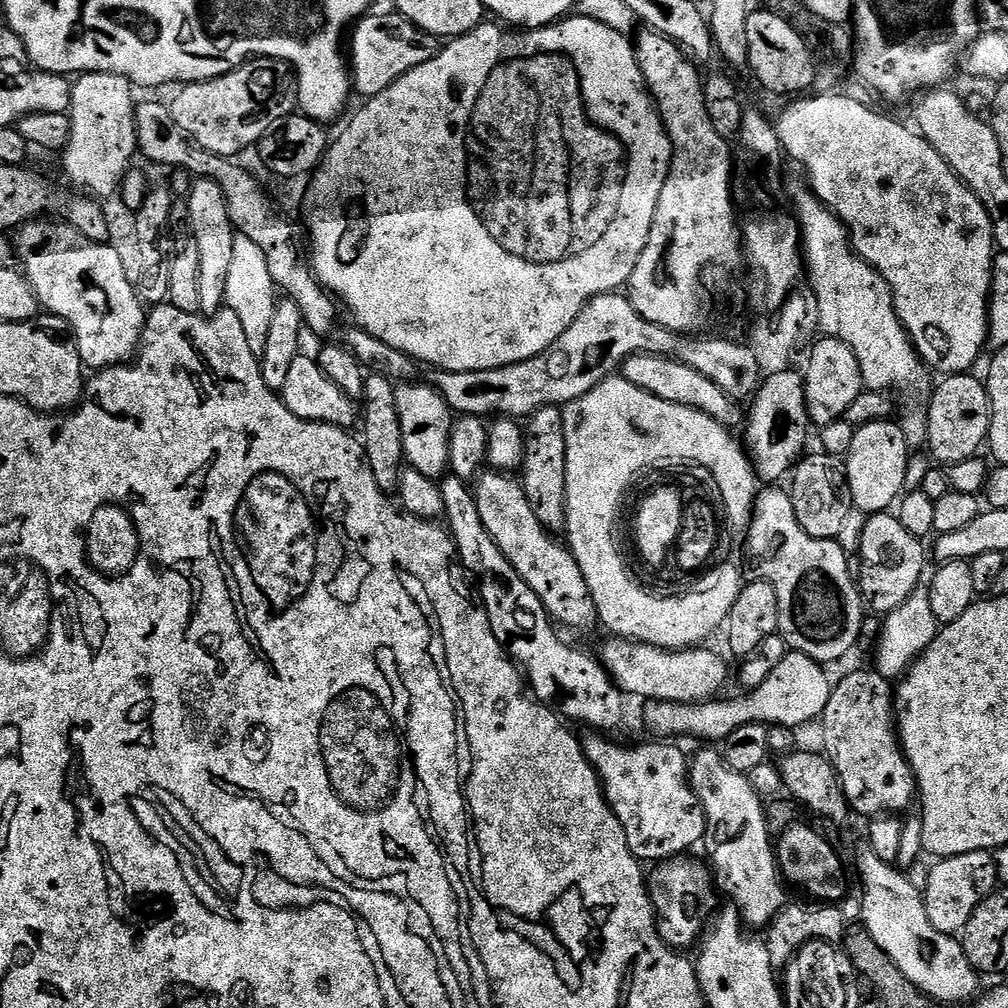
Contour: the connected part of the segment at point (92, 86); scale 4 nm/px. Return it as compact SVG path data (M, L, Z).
M109 72L83 73L72 85L70 119L72 133L68 147L62 153L64 172L81 193L92 198L112 196L121 191L124 179L133 171L132 159L138 156L136 139L137 97L132 97L134 85L125 76Z

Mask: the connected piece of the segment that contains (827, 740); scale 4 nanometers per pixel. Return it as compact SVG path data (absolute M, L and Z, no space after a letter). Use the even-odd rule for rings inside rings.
M875 670L852 672L836 680L822 715L823 722L822 752L836 771L849 809L867 818L907 813L917 799L918 789L916 775L900 747L890 681Z

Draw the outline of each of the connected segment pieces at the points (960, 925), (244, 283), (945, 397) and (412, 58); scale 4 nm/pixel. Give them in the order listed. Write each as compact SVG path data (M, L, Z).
M975 852L974 854L958 854L937 859L928 870L928 885L922 889L926 918L930 918L930 926L947 936L963 933L970 922L974 910L993 892L997 891L996 857L992 852Z
M237 235L234 242L234 254L230 257L230 275L226 278L226 298L224 299L226 307L234 310L238 314L238 322L242 324L242 331L246 336L246 342L250 344L250 350L257 354L264 351L266 347L266 338L269 337L271 319L274 318L276 306L278 303L278 289L274 278L270 278L270 266L266 266L266 254L250 242L250 238Z
M975 375L945 376L939 382L932 401L927 401L928 442L927 451L932 451L933 461L951 466L971 460L980 447L985 447L988 428L992 425L992 403L988 401L988 390L983 379L975 380Z
M399 14L365 15L356 21L350 32L350 71L355 95L371 98L382 94L397 80L415 68L430 62L442 47L441 41L414 26Z

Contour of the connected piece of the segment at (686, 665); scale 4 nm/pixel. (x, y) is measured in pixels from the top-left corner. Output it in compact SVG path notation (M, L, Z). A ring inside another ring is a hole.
M608 638L600 648L598 660L621 693L641 696L641 701L662 700L666 703L698 704L717 699L728 680L728 664L708 646L685 650L655 648L637 640Z

